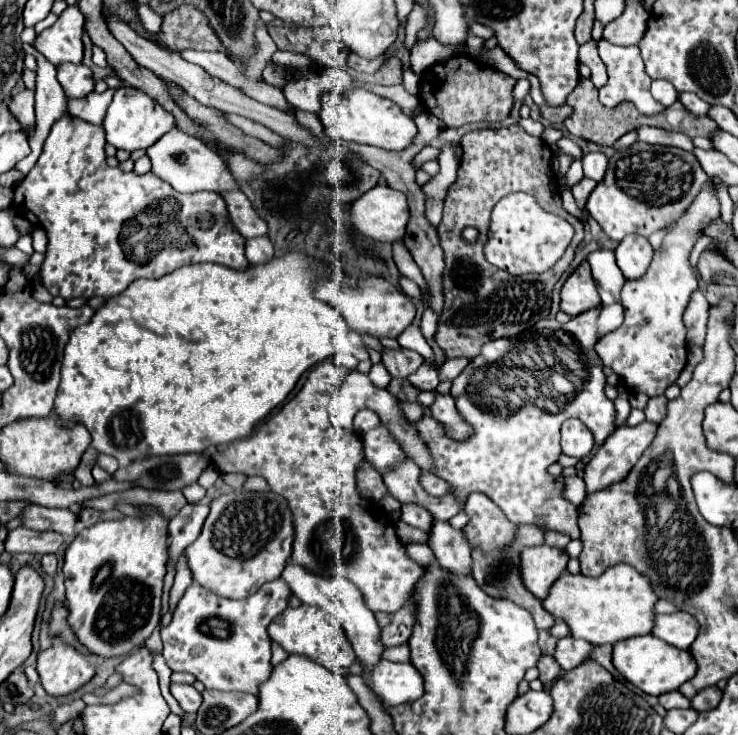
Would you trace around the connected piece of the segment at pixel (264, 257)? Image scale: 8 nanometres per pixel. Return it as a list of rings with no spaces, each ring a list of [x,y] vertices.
[[[254,238],[246,242],[246,258],[252,264],[266,264],[275,255],[274,246],[268,238]]]

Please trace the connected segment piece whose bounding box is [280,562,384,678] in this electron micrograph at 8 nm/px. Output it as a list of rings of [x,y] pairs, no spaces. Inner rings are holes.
[[[288,562],[282,576],[280,576],[292,590],[292,594],[304,602],[304,604],[316,604],[320,606],[324,612],[328,614],[334,614],[336,620],[344,626],[346,630],[346,636],[356,652],[356,656],[362,660],[362,676],[366,678],[368,676],[368,668],[372,668],[374,662],[378,662],[382,658],[382,642],[380,642],[380,626],[374,618],[374,612],[366,606],[364,602],[364,596],[362,592],[344,576],[318,576],[314,572],[310,572],[308,568],[300,566],[300,564],[294,564],[294,562]]]

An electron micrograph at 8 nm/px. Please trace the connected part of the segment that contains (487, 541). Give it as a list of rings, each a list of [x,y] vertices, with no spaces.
[[[470,494],[466,502],[466,514],[470,516],[464,534],[472,546],[482,550],[488,548],[504,548],[514,542],[516,526],[496,508],[496,504],[484,494]]]

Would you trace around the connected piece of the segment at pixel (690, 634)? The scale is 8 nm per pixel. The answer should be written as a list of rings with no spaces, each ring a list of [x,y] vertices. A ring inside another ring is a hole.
[[[676,612],[676,614],[660,614],[656,618],[656,626],[652,630],[654,636],[660,640],[676,646],[676,648],[690,648],[692,642],[698,636],[698,622],[688,612]]]

